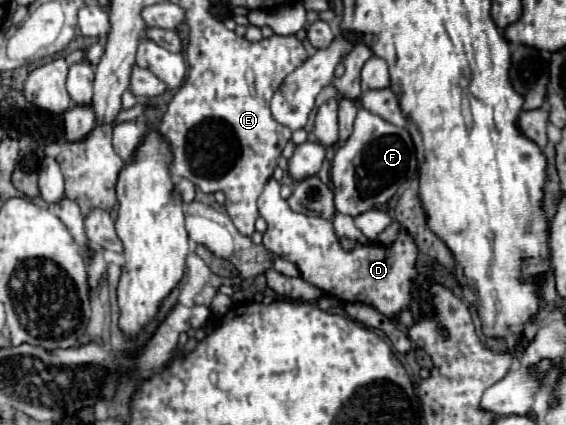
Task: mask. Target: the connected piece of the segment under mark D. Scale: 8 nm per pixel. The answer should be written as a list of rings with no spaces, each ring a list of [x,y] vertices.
[[[270,179],[266,183],[262,195],[258,197],[258,209],[268,223],[268,229],[264,233],[264,247],[274,255],[294,263],[300,269],[304,281],[348,303],[372,303],[380,313],[388,317],[410,305],[408,291],[410,279],[416,277],[416,243],[406,231],[398,235],[392,247],[368,243],[356,245],[354,251],[346,253],[340,247],[332,221],[292,211],[280,197],[280,183],[276,179]]]

